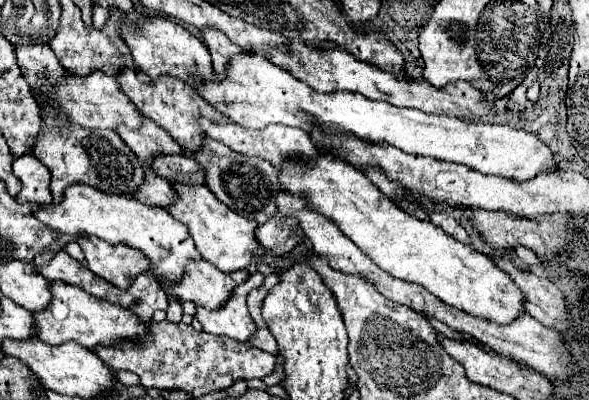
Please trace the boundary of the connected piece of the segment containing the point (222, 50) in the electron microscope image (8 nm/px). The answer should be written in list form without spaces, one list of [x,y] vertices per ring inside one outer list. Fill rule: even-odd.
[[[201,28],[203,34],[203,44],[207,46],[211,58],[213,58],[213,70],[217,74],[225,72],[225,62],[229,60],[229,56],[239,54],[241,48],[237,48],[237,44],[233,44],[223,32],[215,30],[215,28]]]

